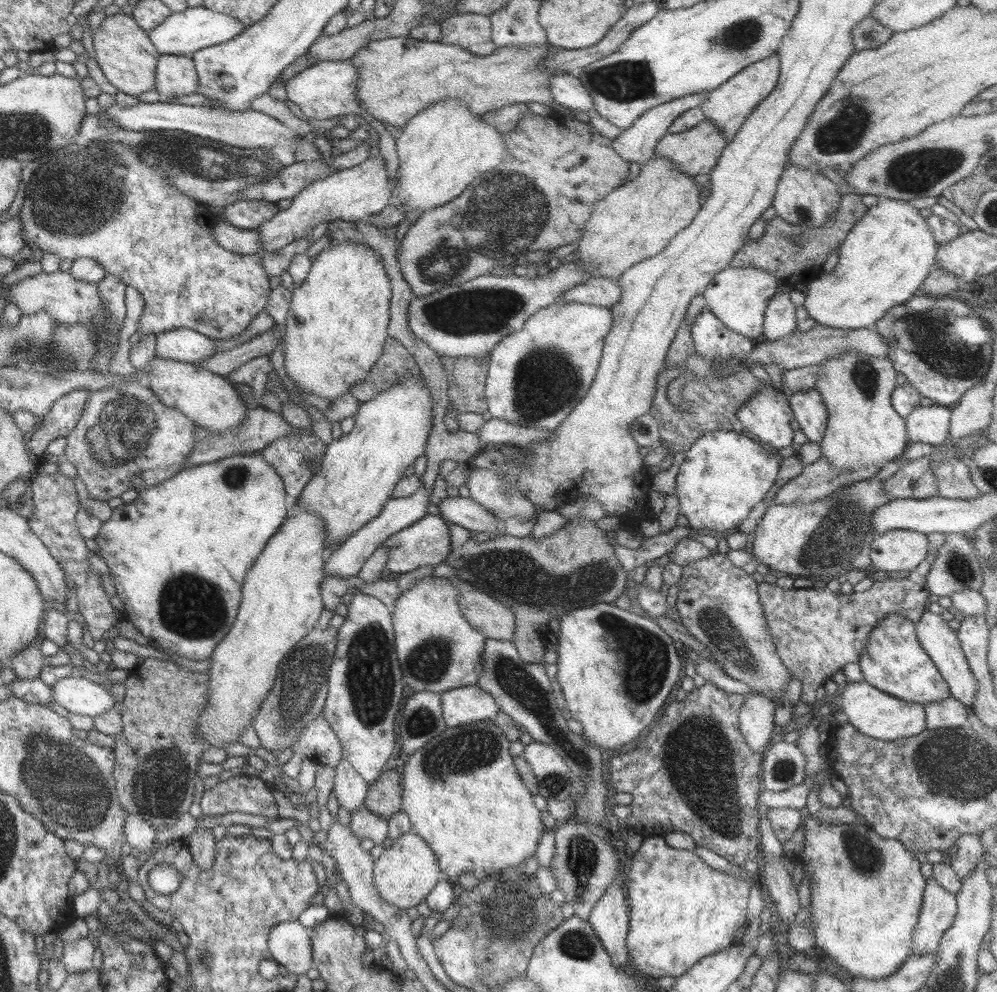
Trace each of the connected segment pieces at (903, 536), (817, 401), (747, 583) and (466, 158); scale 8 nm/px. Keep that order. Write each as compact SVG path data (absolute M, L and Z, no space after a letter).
M909 530L889 531L876 534L870 550L871 571L910 571L928 556L928 538Z
M807 389L787 395L791 416L807 442L819 442L827 424L827 408L817 390Z
M719 553L695 560L682 568L678 580L675 612L689 637L709 650L711 660L733 680L743 682L755 692L782 694L789 673L775 653L773 641L766 632L758 585L743 569L736 568Z
M457 97L439 100L415 113L394 140L398 168L395 174L396 183L390 184L390 202L403 212L417 210L423 213L455 199L478 176L492 171L501 162L506 151L504 136L493 125L483 121L481 116L473 115Z

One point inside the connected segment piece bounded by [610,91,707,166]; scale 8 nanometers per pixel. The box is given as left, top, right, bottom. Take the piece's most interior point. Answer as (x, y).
(636, 143)

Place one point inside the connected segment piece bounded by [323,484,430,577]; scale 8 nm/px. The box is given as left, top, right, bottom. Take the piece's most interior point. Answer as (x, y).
(396, 514)

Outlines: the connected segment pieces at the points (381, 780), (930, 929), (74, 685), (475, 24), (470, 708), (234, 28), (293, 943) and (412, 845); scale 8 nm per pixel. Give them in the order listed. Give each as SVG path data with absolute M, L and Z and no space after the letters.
M396 770L381 772L375 781L368 784L363 806L384 819L401 810L399 775Z
M933 877L925 881L919 914L911 932L911 956L934 953L940 936L949 928L956 913L954 895L941 888Z
M75 673L51 685L51 700L68 713L95 717L107 710L119 708L102 683L94 683Z
M455 13L439 23L441 44L453 45L473 53L487 56L495 51L490 40L490 19L479 14Z
M475 684L454 688L439 695L441 716L447 727L490 720L499 712L495 700Z
M186 8L177 13L171 13L162 24L155 26L148 34L154 50L161 56L187 56L201 48L208 48L215 44L227 43L235 39L243 30L237 19L212 12L207 8Z
M296 920L277 923L271 927L266 940L270 959L291 975L305 975L312 961L310 929Z
M409 830L390 840L379 858L375 858L372 862L372 879L377 895L383 901L397 908L407 909L417 906L425 899L427 893L440 880L440 874L433 851Z

